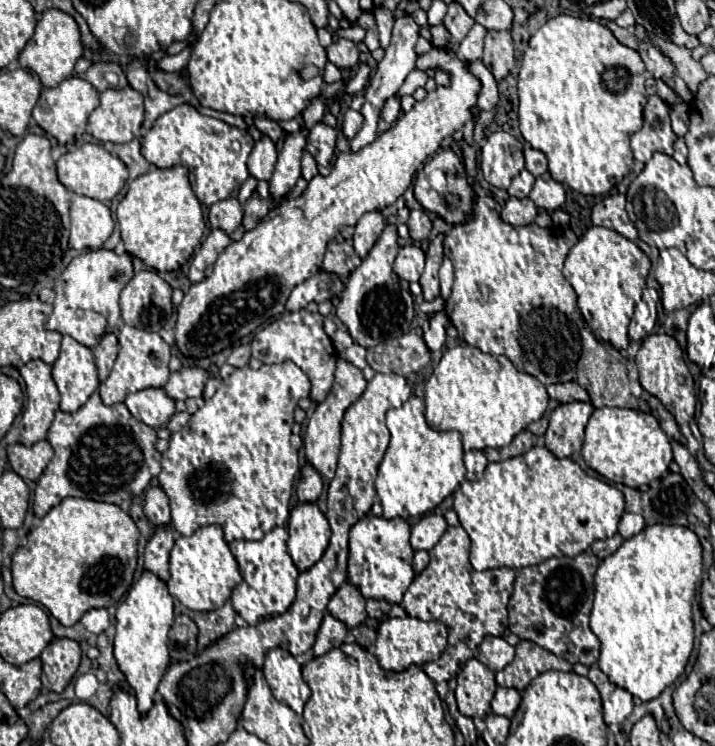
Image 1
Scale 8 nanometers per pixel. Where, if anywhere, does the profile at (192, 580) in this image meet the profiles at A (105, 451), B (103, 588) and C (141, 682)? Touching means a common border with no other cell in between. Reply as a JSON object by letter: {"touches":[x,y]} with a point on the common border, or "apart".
{"A":"apart","B":"apart","C":{"touches":[170,593]}}

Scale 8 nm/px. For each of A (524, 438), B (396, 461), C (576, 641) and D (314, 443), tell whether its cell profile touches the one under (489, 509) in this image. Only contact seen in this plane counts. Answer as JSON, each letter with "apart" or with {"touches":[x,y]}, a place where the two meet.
{"A":{"touches":[519,453]},"B":{"touches":[458,485]},"C":{"touches":[552,557]},"D":"apart"}

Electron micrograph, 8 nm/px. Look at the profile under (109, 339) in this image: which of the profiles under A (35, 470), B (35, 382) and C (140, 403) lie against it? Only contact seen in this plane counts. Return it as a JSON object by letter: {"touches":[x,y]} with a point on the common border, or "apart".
{"A":"apart","B":"apart","C":"apart"}

